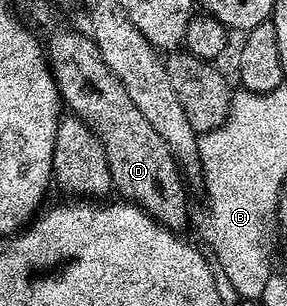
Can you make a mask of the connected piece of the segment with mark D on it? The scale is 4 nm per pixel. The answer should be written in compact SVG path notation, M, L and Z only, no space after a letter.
M88 34L82 39L54 39L49 35L48 40L53 43L53 59L57 59L57 63L73 59L73 71L69 71L69 79L65 79L65 92L61 97L68 110L70 107L73 110L70 112L82 119L93 130L95 137L99 137L103 153L107 153L112 190L118 191L122 200L132 201L162 227L184 232L184 227L189 223L189 203L185 200L179 163L169 151L164 138L159 137L151 127L151 122L143 117L138 106L131 101L127 89L101 59Z

